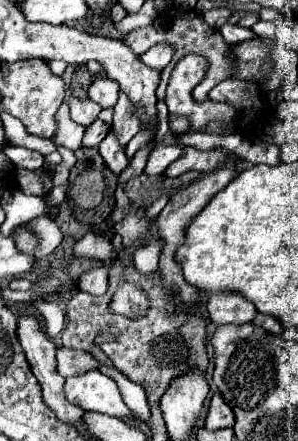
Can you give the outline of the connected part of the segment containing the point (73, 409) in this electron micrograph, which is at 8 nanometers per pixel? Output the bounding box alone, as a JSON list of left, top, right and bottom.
[17,314,85,424]

